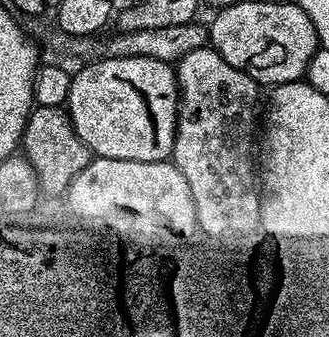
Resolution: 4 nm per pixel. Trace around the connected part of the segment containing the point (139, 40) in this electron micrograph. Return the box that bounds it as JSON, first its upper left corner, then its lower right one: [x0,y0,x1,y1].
[40,20,208,76]

